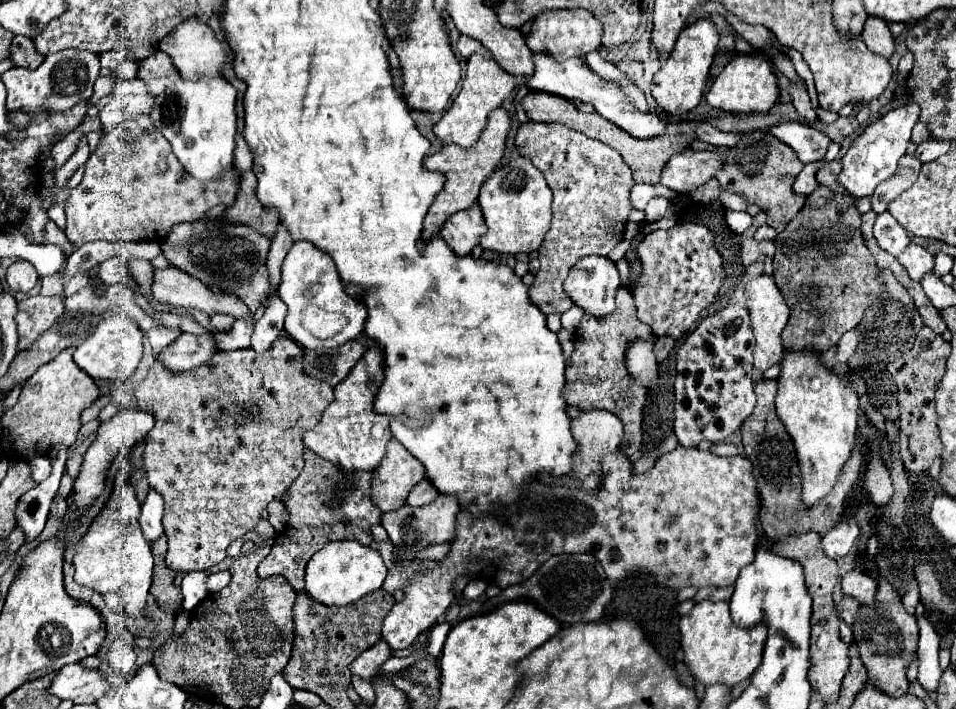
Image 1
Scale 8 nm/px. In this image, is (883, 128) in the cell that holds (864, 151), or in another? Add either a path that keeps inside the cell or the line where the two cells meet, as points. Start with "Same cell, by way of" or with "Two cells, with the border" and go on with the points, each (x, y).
Same cell, by way of (860, 146)

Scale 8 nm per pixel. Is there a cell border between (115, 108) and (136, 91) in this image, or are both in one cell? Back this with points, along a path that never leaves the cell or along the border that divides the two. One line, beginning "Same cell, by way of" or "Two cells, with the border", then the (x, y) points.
Same cell, by way of (125, 90)

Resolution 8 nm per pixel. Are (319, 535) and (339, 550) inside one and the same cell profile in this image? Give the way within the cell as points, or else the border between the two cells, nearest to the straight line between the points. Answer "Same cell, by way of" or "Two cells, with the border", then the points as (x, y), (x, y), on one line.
Two cells, with the border (305, 590), (305, 570), (308, 561), (322, 547), (334, 541), (345, 540), (359, 541), (362, 545), (370, 546)

